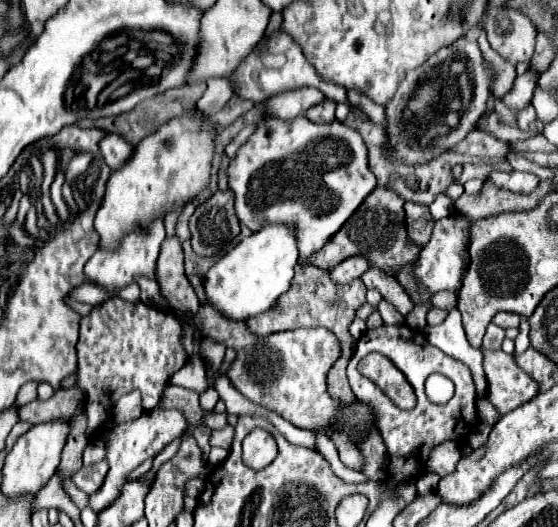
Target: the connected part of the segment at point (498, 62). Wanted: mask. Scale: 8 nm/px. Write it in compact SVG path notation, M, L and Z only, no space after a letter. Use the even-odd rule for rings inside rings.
M478 36L478 46L482 48L482 54L486 58L486 62L492 66L495 71L494 81L492 84L492 94L502 99L513 87L514 81L517 77L515 65L504 60L498 53L490 48L490 44L486 44L486 36Z

